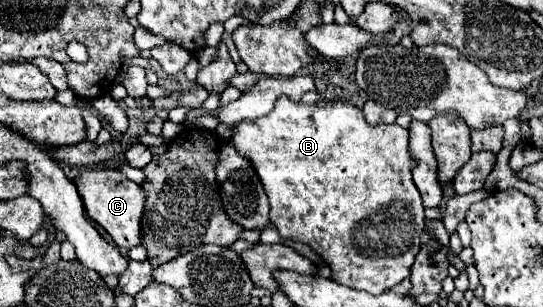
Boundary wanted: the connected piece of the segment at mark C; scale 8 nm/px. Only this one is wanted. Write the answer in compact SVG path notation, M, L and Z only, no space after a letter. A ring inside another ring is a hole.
M118 168L106 170L88 170L76 178L78 192L86 206L88 216L98 222L116 242L118 248L130 250L142 240L142 216L144 216L144 188L128 180Z

